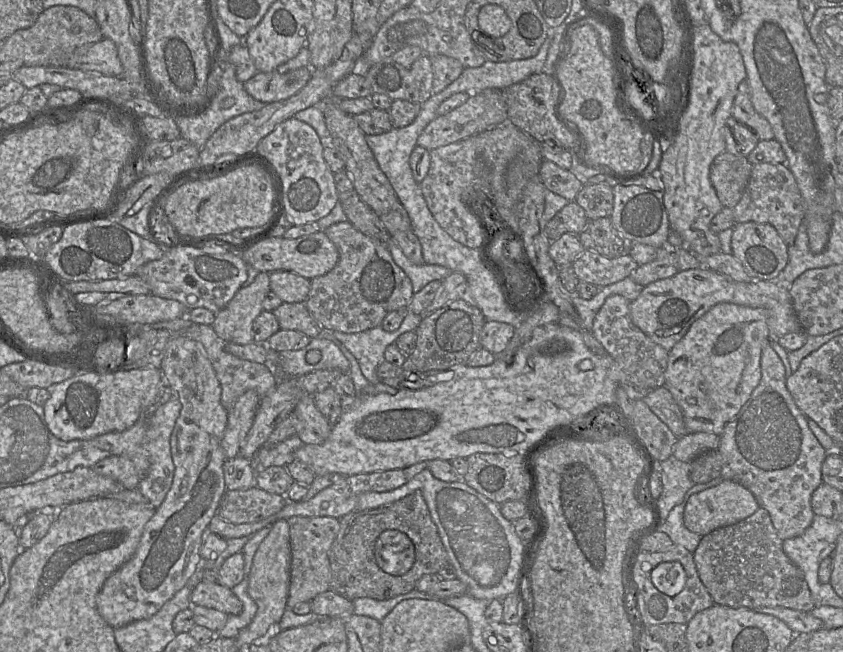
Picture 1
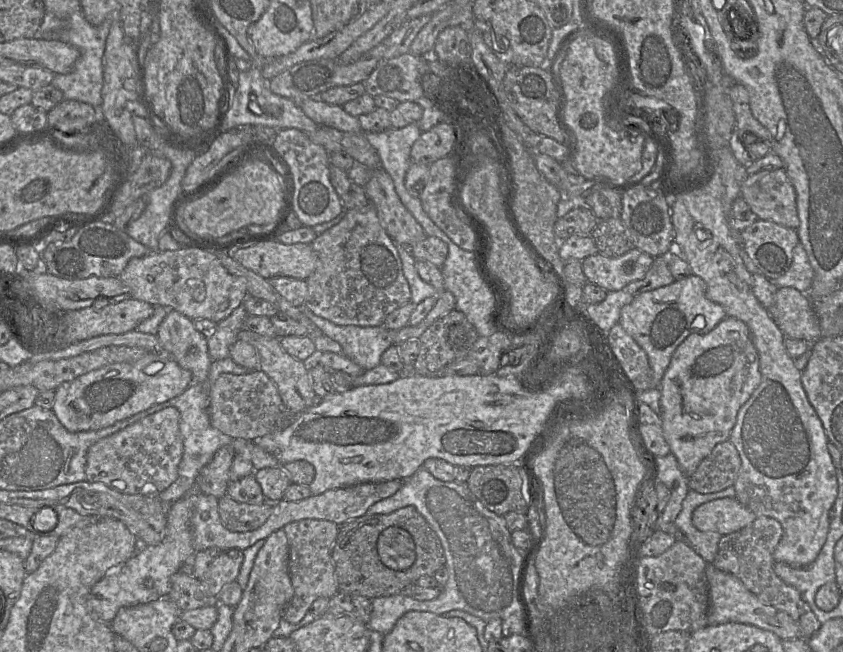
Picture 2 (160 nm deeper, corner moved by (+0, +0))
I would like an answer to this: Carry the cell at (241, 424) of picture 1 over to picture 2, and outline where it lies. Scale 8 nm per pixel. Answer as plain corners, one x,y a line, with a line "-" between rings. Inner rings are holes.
231,445
221,447
197,477
196,492
212,495
217,499
226,495
234,456

